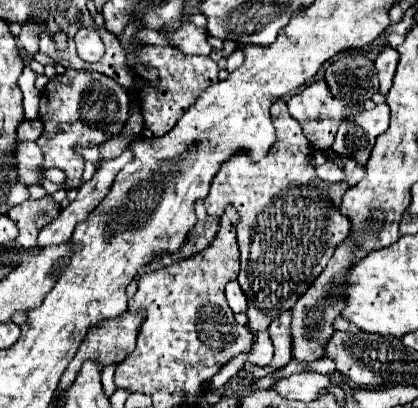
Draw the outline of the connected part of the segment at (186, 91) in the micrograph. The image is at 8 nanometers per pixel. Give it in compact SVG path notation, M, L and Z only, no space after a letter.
M147 44L147 46L139 48L139 60L147 60L147 64L151 64L153 68L159 70L159 84L155 88L151 88L151 92L147 92L147 96L143 96L143 118L145 118L143 136L145 138L147 136L159 138L159 136L167 134L179 122L179 118L187 112L191 102L195 102L205 88L209 88L211 84L215 84L219 80L217 78L219 68L209 56L189 56L189 54L183 54L169 46Z

